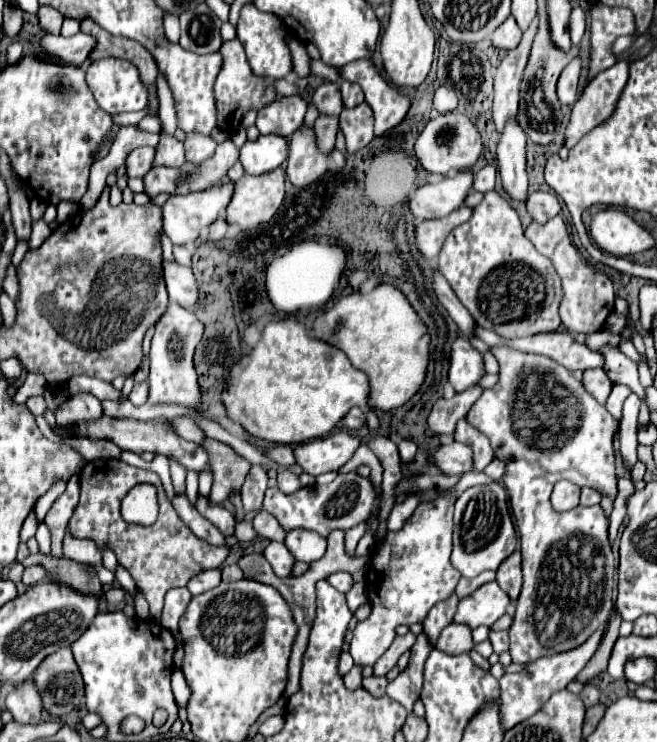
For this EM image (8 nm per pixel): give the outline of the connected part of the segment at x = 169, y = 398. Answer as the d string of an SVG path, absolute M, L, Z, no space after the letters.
M171 303L165 315L155 325L155 335L151 343L151 373L149 373L149 403L163 405L175 403L183 407L201 405L201 389L197 383L197 371L193 365L195 347L203 339L205 325L195 317L193 311Z

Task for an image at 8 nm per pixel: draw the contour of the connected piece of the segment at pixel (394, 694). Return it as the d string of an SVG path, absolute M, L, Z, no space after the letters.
M423 633L417 637L413 649L411 649L411 659L405 671L401 671L389 685L387 685L387 695L401 703L407 713L413 713L415 701L421 697L423 689L423 665L429 655L431 647L427 647L427 639L423 639Z

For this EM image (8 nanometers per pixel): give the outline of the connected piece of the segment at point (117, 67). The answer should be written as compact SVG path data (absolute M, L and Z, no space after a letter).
M109 57L91 63L87 69L87 85L95 95L97 105L107 113L139 111L148 103L148 92L140 80L137 68L125 59Z

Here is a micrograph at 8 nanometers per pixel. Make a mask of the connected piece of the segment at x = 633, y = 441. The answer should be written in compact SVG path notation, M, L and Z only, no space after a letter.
M631 393L625 399L623 405L623 417L621 417L621 429L619 429L619 443L621 443L621 457L623 465L627 469L637 463L637 413L639 413L639 397Z

